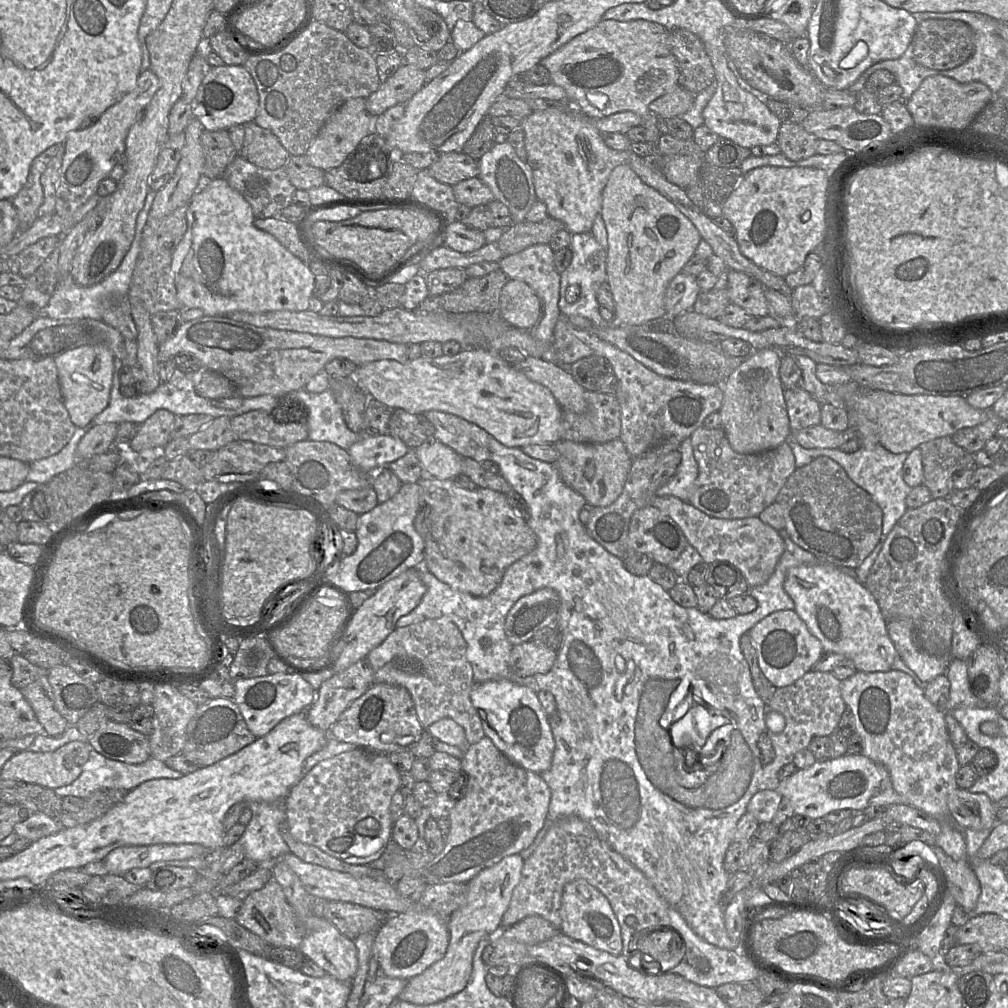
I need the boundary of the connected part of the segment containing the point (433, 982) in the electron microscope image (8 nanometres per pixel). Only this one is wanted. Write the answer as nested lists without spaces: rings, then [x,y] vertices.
[[[519,854],[503,858],[481,870],[468,884],[465,902],[446,919],[449,944],[442,959],[408,980],[399,999],[416,1005],[428,1005],[448,999],[462,991],[473,970],[473,956],[479,942],[501,928],[514,888],[520,881],[524,860]]]

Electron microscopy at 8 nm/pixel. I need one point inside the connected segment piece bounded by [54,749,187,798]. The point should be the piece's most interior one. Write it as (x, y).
(99, 772)

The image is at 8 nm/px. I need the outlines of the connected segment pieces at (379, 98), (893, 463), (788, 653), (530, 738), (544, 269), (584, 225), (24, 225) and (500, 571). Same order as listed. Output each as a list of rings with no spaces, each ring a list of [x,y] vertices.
[[[403,63],[366,99],[366,109],[371,116],[377,117],[392,106],[406,104],[425,83],[426,70]]]
[[[789,437],[786,440],[786,443],[789,445],[790,449],[793,452],[795,458],[796,468],[803,467],[818,457],[828,457],[838,463],[847,473],[848,477],[860,488],[865,490],[868,494],[871,495],[874,502],[876,502],[883,512],[883,525],[882,525],[882,534],[879,542],[873,549],[873,551],[864,559],[862,564],[855,570],[857,578],[855,580],[860,583],[865,583],[866,578],[869,574],[869,571],[876,560],[879,552],[882,549],[882,546],[892,530],[895,523],[903,516],[906,512],[906,497],[910,493],[912,487],[907,485],[903,479],[902,469],[905,460],[908,457],[908,453],[903,452],[900,454],[894,454],[887,449],[885,449],[880,443],[877,443],[873,448],[861,448],[854,453],[846,453],[837,449],[826,449],[826,448],[815,448],[815,449],[806,449],[800,446],[792,437]]]
[[[795,610],[772,612],[757,622],[748,633],[760,670],[776,688],[788,686],[801,678],[812,669],[824,652],[821,642],[809,632]]]
[[[508,680],[486,681],[474,683],[470,699],[480,717],[485,736],[509,760],[537,774],[551,767],[555,741],[549,717],[545,714],[537,693]]]
[[[547,244],[531,245],[524,250],[504,256],[499,262],[499,269],[509,279],[521,280],[527,283],[537,294],[541,302],[541,314],[536,324],[529,329],[530,334],[545,343],[552,343],[554,328],[561,316],[559,309],[561,275],[555,269],[554,251]]]
[[[559,105],[533,111],[520,122],[525,135],[526,162],[532,172],[536,197],[546,205],[548,215],[561,221],[571,234],[591,232],[595,217],[601,214],[602,192],[612,170],[620,164],[629,165],[632,152],[629,149],[619,151],[609,148],[602,133],[589,119],[575,108]]]
[[[63,145],[50,146],[32,161],[25,185],[11,200],[18,214],[19,231],[28,229],[39,218],[38,210],[44,198],[41,176]]]
[[[424,476],[417,483],[421,487],[421,507],[419,508],[414,520],[414,527],[424,540],[423,568],[430,571],[438,580],[446,583],[452,588],[460,592],[472,594],[474,596],[486,596],[499,585],[508,566],[510,566],[513,562],[517,561],[524,555],[530,553],[536,547],[536,535],[528,526],[526,519],[519,515],[509,504],[506,498],[506,494],[488,488],[476,488],[474,490],[467,490],[457,486],[453,479],[440,480],[430,476]]]

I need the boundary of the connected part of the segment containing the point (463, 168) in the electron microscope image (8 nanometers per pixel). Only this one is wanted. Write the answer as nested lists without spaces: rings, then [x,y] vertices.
[[[463,152],[439,153],[438,159],[428,168],[439,182],[452,187],[462,180],[479,175],[479,162]]]

